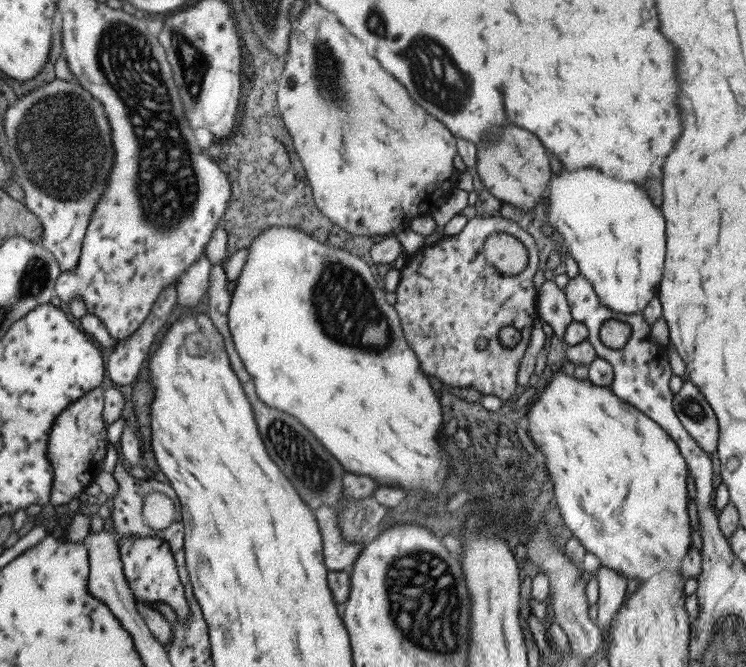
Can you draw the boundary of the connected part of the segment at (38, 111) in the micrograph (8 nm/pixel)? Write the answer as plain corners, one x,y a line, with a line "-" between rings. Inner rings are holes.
56,77
51,83
36,88
34,92
22,96
18,102
14,102
14,104
10,105
3,114
3,122
4,130
6,130
6,140
8,140
5,146
5,152
10,163
12,163
12,167
14,167
13,176
15,176
15,181
22,190
24,190
24,199
22,203
26,205
26,208
29,208
30,212
33,212
38,217
43,228
43,233
38,242
55,256
61,272
74,270
78,266
83,240
85,239
85,232
89,226
91,216
93,215
94,209
97,207
98,201
101,200
102,195
106,190
107,180
109,180
108,177
110,177
110,170
112,170
112,166
114,166
114,145
111,135
111,126
104,107
98,100
94,100
94,96
90,96
90,92
84,90
80,81
66,82

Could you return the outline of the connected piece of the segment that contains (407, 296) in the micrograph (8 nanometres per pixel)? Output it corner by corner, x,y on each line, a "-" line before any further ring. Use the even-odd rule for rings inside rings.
476,216
467,221
467,223
464,225
464,228
458,234
449,237
444,236
440,241
437,241
434,244
424,245
418,251
409,255
404,267
401,269
400,282
395,290
397,294
395,310
398,314
400,326
402,327
402,332
404,333
405,339
410,345
410,348
414,351
414,354
420,363
420,368
428,376
430,376
432,380
434,380
434,378
440,378
444,384
450,384
450,386
458,386
460,388
472,386
472,388
476,388
476,390
478,390
478,392
480,392
482,395
494,394
494,396
498,396
498,398
500,398
502,401
512,398
512,396
515,395
514,391
516,390
516,386
519,385
517,378
520,363
531,337
533,323
536,321
536,317
538,316
536,308
538,289
536,289
534,286
534,274
538,272
538,270
539,250
537,244
535,243
534,237
529,232
526,232
526,230
524,230
519,224
516,224
510,219
502,217
483,218
-
492,233
506,233
515,236
520,242
524,243
524,246
528,251
529,263
520,274
508,276
499,270
496,270
496,267
492,266
492,264
488,262
483,246
486,237
490,236
-
504,326
514,326
514,328
520,331
521,340
512,348
504,347
503,345
500,345
500,341
498,341
498,332
500,332
500,329
504,328

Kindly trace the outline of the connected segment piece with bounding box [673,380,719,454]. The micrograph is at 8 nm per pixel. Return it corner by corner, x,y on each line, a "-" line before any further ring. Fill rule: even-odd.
684,381
681,390
673,395
673,407
676,416
682,421
684,428
700,445
702,450
709,454
717,450
719,426
715,412
710,404
708,404
706,397
692,381

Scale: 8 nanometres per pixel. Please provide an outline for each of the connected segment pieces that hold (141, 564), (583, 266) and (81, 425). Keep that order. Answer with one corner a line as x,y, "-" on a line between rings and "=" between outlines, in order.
136,535
124,537
124,539
117,540
117,543
120,560
123,562
123,574
136,600
142,601
144,604
156,602
169,604
177,612
177,619
185,622
191,616
190,607
168,543
162,539
142,538
136,537
=
582,168
577,171
570,172
570,169
563,169
561,172
552,172
547,189
543,194
542,203
545,205
545,215
547,222
555,228
562,236
563,242
567,247
569,255
574,258
579,266
579,274
582,275
587,281
592,283
596,296
601,304
605,307
615,310
617,313
634,314
635,312
642,312
646,305
657,296
659,286
665,267
665,254
666,254
666,225
663,211
656,206
652,199
648,197
648,193
639,184
632,181
618,180
612,175
594,170
593,168
=
100,387
94,388
66,407
54,419
47,442
47,457
53,468
50,501
55,506
68,504
77,498
102,471
109,445
106,438
108,426
103,419
104,399
105,391

